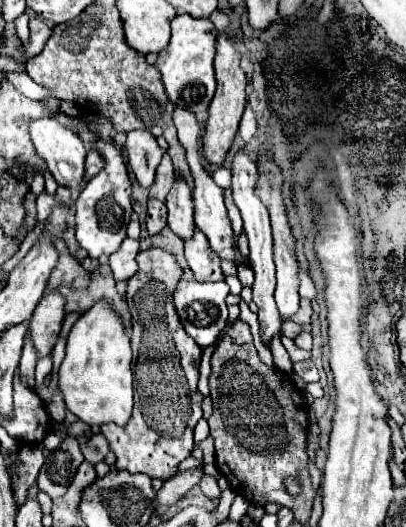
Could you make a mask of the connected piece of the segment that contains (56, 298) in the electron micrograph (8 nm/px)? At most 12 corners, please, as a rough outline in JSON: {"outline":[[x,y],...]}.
{"outline":[[58,292],[44,296],[28,322],[38,358],[50,356],[64,320]]}

